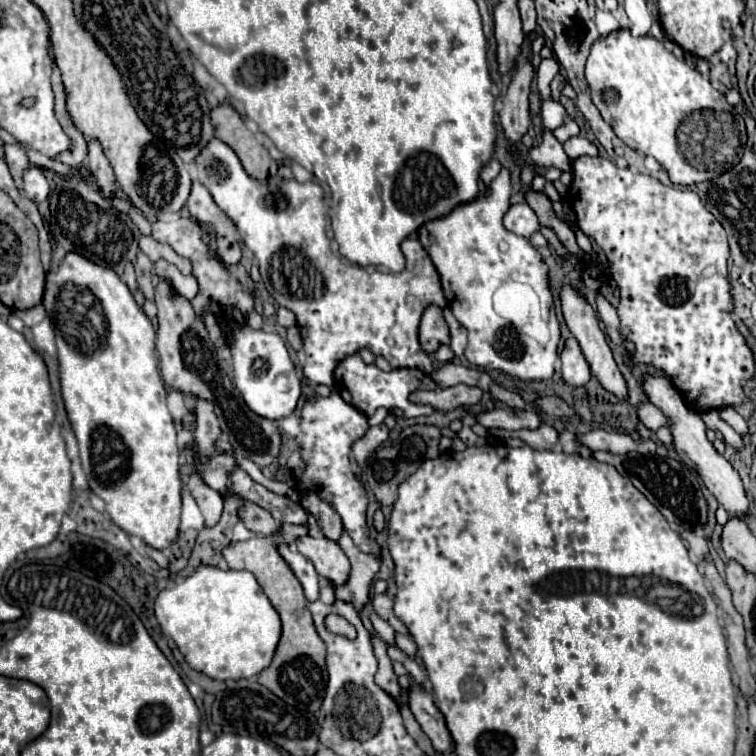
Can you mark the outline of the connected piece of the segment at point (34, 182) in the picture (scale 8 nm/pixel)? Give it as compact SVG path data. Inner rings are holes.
M28 167L26 173L24 173L24 177L22 177L22 181L24 181L26 195L34 203L40 203L40 201L48 199L50 187L48 187L48 181L46 181L46 177L44 177L44 173L42 173L40 167Z

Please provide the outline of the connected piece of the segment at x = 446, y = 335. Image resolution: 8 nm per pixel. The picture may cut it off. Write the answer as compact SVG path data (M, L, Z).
M428 306L421 318L418 337L420 345L428 355L434 355L440 345L450 343L450 331L441 308Z

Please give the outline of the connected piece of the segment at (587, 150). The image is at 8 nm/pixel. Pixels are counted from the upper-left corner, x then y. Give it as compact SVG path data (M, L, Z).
M570 137L566 143L564 143L564 151L570 159L576 159L576 157L582 157L582 155L590 155L590 157L596 157L598 155L598 149L592 141L588 141L586 137Z

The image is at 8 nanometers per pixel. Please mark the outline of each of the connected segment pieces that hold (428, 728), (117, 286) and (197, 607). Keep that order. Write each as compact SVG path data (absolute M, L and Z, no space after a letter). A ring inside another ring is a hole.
M412 687L412 691L410 691L410 709L412 709L416 721L420 723L422 731L430 737L434 749L438 753L454 755L452 735L450 735L450 731L446 727L444 715L434 705L432 695L428 695L422 687Z
M68 253L58 269L48 273L48 289L42 303L56 323L62 399L78 439L82 469L92 493L106 503L106 513L122 531L140 537L154 549L166 549L178 537L182 477L176 427L166 405L166 389L154 357L154 329L150 319L112 269L98 267L78 253Z
M202 565L194 575L158 593L156 619L174 639L186 663L212 679L258 675L274 657L280 639L280 617L250 571L222 571Z

